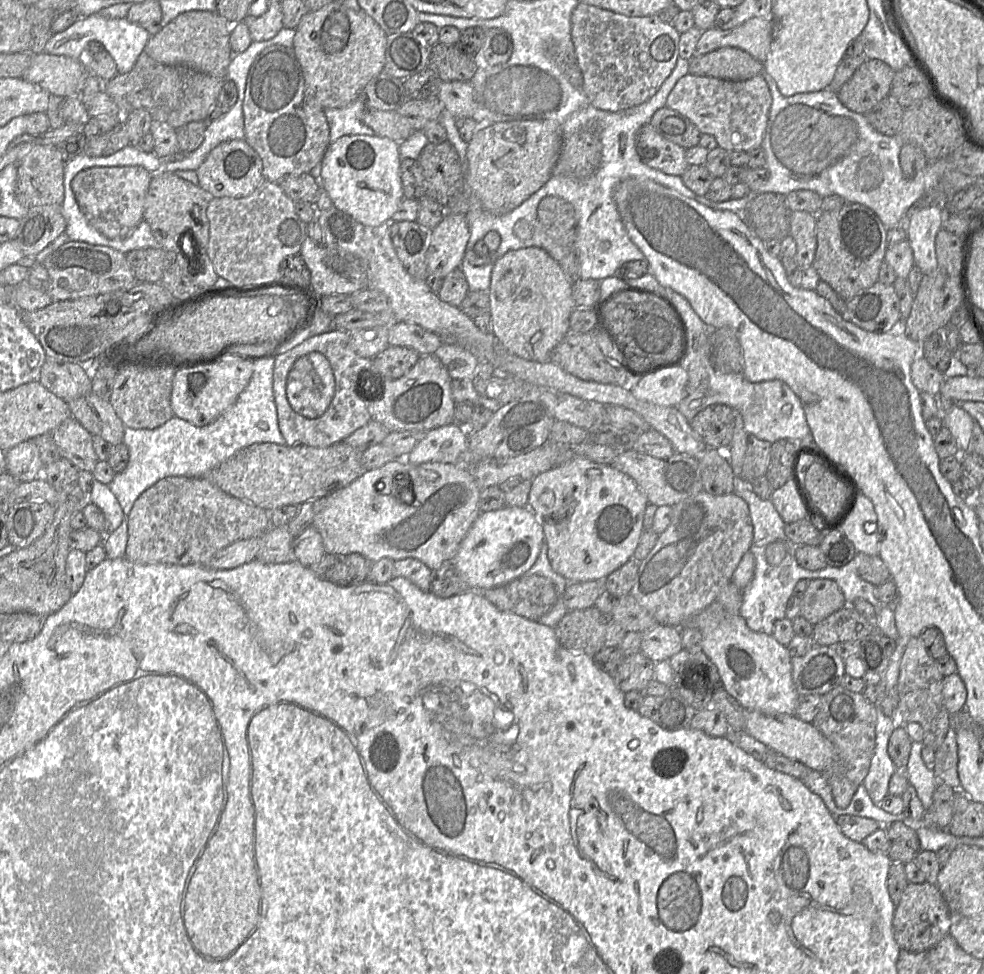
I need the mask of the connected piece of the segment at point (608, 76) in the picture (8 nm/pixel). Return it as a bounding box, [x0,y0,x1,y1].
[571,2,680,112]

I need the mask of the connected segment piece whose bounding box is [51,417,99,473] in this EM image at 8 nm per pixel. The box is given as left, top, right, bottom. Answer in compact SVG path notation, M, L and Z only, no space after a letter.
M73 417L68 418L51 435L66 459L79 470L92 473L99 461L93 447L92 435Z

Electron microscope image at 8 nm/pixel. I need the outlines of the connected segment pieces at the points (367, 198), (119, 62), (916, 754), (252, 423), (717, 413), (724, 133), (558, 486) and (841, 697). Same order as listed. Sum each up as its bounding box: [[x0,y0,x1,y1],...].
[[321,135,405,227],[44,14,151,74],[905,741,939,812],[109,352,285,516],[690,404,736,450],[665,73,771,152],[527,454,648,582],[812,685,876,808]]

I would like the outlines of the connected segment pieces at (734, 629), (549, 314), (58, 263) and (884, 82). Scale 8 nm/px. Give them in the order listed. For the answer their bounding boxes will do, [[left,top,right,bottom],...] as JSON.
[[702,614,800,714],[489,249,575,361],[40,241,139,301],[837,59,895,114]]

